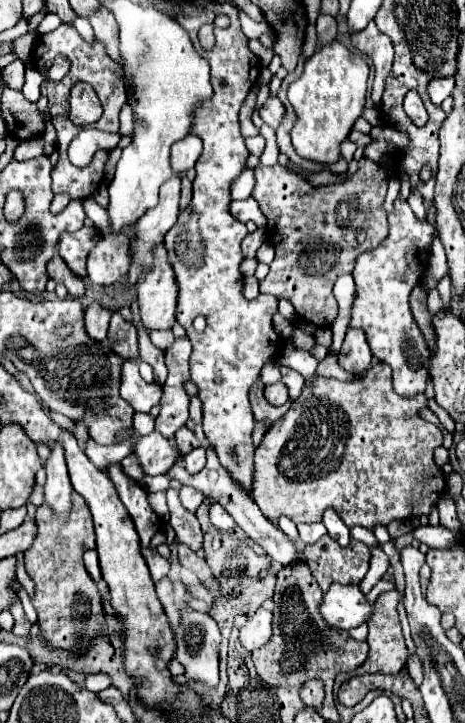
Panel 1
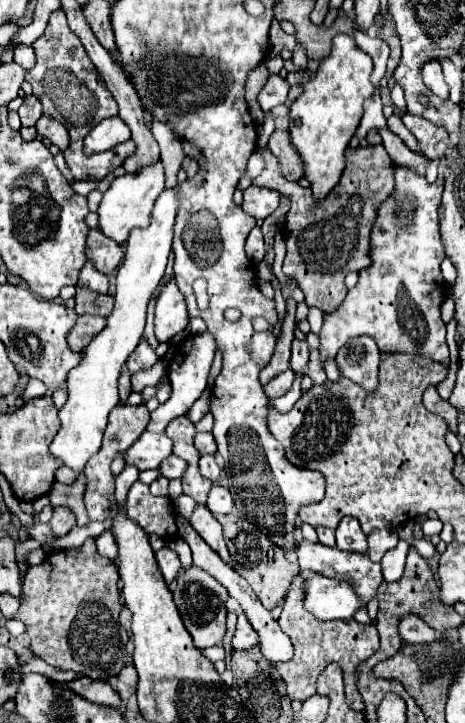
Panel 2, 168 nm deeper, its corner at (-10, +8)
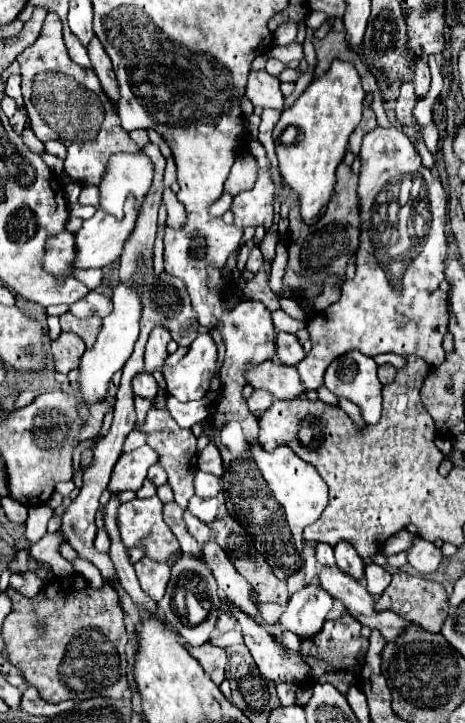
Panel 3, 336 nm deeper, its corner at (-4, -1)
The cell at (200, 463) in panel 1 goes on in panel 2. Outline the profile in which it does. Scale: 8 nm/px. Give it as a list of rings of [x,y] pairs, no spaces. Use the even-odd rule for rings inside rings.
[[[201,455],[199,459],[199,471],[203,477],[215,481],[221,475],[221,467],[215,461],[215,455]]]

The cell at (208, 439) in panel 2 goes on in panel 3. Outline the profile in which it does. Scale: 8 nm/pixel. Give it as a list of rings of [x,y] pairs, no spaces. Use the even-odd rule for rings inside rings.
[[[209,442],[207,448],[199,454],[197,468],[203,470],[203,472],[211,472],[217,478],[221,478],[221,474],[223,474],[223,462],[221,462],[221,454],[219,454],[219,450],[217,450],[215,444]]]

